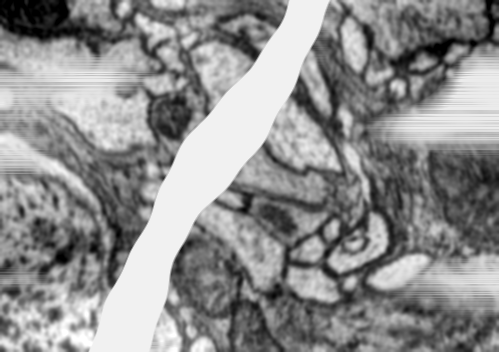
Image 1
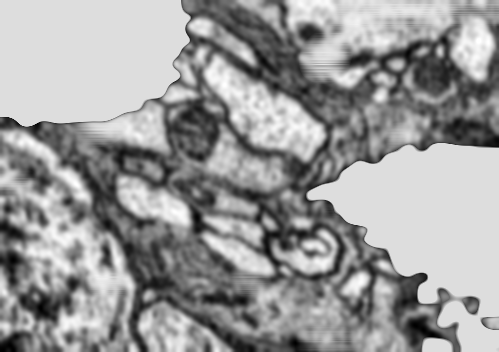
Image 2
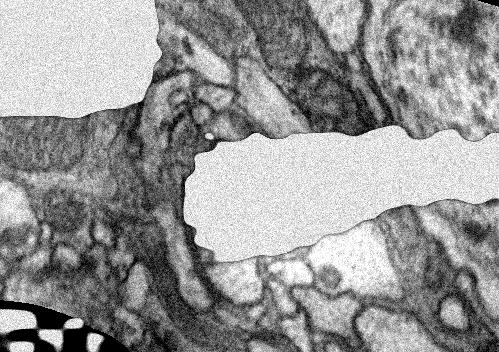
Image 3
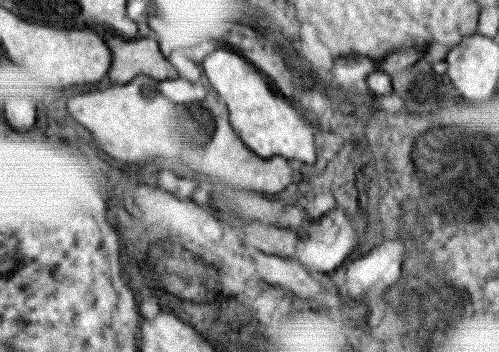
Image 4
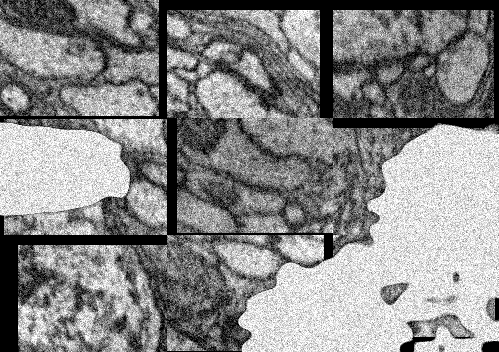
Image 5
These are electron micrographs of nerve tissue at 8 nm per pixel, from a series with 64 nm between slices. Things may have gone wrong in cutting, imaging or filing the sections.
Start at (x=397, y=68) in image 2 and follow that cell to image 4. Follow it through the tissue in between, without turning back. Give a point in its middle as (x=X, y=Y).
(x=403, y=59)

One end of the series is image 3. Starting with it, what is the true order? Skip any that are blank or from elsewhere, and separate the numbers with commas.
3, 1, 4, 5, 2

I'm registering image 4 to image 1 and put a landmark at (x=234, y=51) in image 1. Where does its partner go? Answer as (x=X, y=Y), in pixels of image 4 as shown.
(x=239, y=61)

